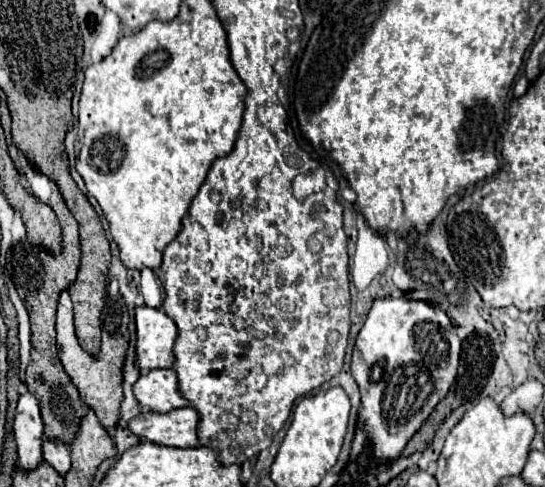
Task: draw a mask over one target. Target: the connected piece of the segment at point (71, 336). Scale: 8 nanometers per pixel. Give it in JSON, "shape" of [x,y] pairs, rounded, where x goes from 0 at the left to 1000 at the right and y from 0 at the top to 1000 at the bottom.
{"shape":[[[114,598],[114,606],[110,606],[106,651],[103,651],[103,696],[106,696],[110,741],[114,741],[117,758],[121,758],[121,766],[128,770],[132,786],[147,803],[147,819],[176,848],[176,856],[183,860],[191,881],[213,877],[217,864],[220,864],[220,828],[228,819],[228,807],[224,807],[224,754],[228,754],[228,737],[231,737],[231,721],[235,721],[235,700],[239,700],[239,680],[235,680],[239,663],[224,663],[224,671],[220,667],[224,649],[229,645],[235,651],[228,616],[220,606],[215,610],[198,608],[183,649],[187,721],[183,721],[180,737],[172,737],[169,729],[161,729],[147,713],[138,684],[134,626],[125,598]]]}

